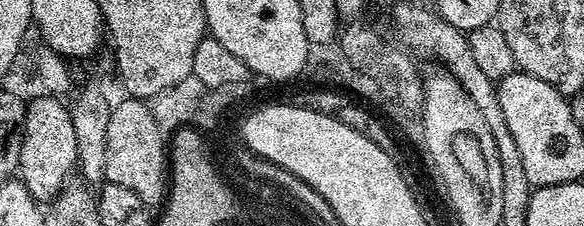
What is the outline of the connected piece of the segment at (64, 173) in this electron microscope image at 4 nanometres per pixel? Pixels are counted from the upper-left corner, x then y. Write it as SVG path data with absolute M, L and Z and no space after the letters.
M41 94L40 97L26 105L24 111L23 126L19 143L19 167L17 169L19 178L33 194L35 200L49 202L55 199L60 190L70 179L69 174L74 172L78 165L79 154L77 152L77 136L74 133L70 109L63 106L58 97Z

